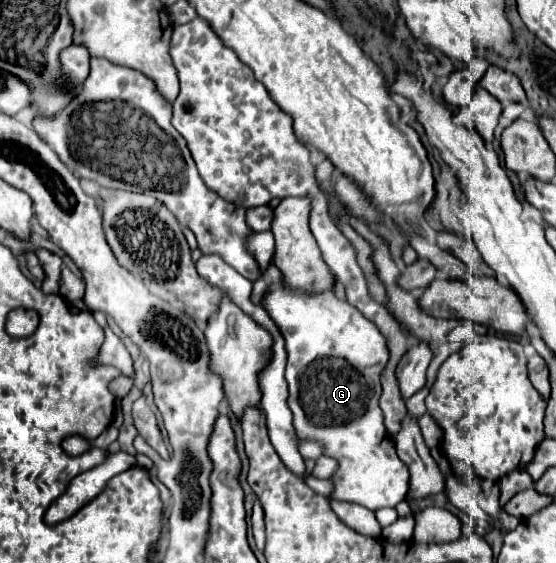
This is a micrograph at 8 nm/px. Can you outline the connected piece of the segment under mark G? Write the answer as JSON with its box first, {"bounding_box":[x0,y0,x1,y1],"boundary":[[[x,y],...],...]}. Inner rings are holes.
{"bounding_box":[262,284,408,512],"boundary":[[[280,284],[270,290],[270,296],[264,298],[262,306],[286,338],[286,382],[290,388],[288,406],[294,414],[296,434],[300,440],[314,440],[322,444],[324,456],[338,462],[338,468],[330,478],[334,490],[328,498],[360,504],[372,512],[386,506],[394,508],[406,498],[408,472],[406,464],[398,460],[394,442],[384,428],[384,416],[378,404],[382,394],[380,376],[390,360],[386,338],[370,320],[362,316],[362,312],[358,312],[358,308],[350,306],[346,300],[336,298],[332,292],[326,292],[324,296],[306,296],[306,292],[288,290]]]}

